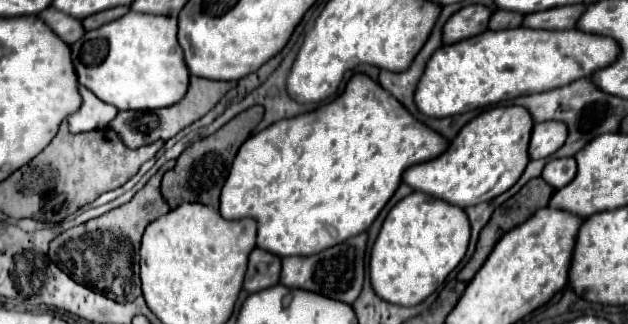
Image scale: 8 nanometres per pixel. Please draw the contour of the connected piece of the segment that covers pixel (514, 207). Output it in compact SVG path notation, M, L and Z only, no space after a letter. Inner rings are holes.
M537 177L537 179L531 179L517 195L513 195L509 201L505 201L501 207L497 207L495 209L495 213L493 213L493 217L491 217L491 221L483 227L483 231L481 231L481 235L479 235L479 241L477 241L477 249L475 249L475 253L473 253L473 257L469 259L469 263L459 271L459 275L457 275L457 279L459 281L465 281L465 283L469 283L473 277L475 277L475 273L479 271L479 267L485 263L485 259L489 257L489 253L491 253L491 249L495 247L495 243L503 237L501 233L507 233L507 231L511 231L511 229L515 229L517 225L521 225L521 223L525 223L531 215L535 215L535 211L539 209L539 207L547 207L549 205L549 199L551 199L551 195L553 195L553 187L551 185L547 185L541 177Z

